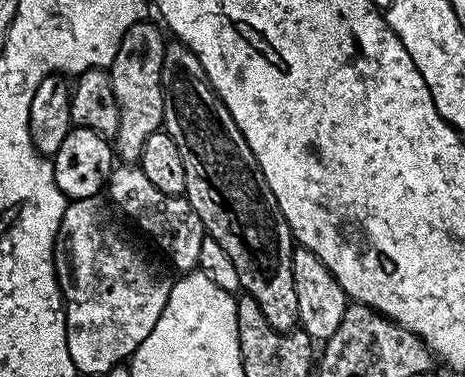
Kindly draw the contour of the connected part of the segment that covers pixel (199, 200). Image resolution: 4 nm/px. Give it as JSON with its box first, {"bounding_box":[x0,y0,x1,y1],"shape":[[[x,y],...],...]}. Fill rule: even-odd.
{"bounding_box":[161,41,299,331],"shape":[[[171,41],[164,46],[161,61],[161,85],[163,86],[163,125],[162,130],[177,141],[177,149],[181,149],[181,165],[185,165],[185,197],[189,205],[201,217],[203,230],[225,253],[229,253],[229,261],[233,261],[233,269],[237,269],[240,288],[261,305],[261,313],[265,313],[265,321],[278,331],[294,331],[299,327],[297,313],[297,289],[293,285],[293,269],[291,268],[291,252],[293,240],[291,226],[285,221],[257,161],[253,157],[253,149],[241,137],[241,129],[237,129],[237,121],[225,109],[219,100],[219,94],[207,82],[205,69],[201,69],[201,61],[185,44]]]}

